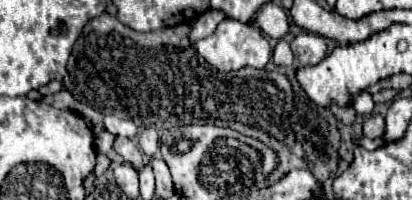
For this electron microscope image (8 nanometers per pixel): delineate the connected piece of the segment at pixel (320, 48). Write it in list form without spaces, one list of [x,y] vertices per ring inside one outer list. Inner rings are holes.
[[[301,32],[291,42],[291,50],[299,66],[313,66],[327,56],[327,42],[319,34]]]

